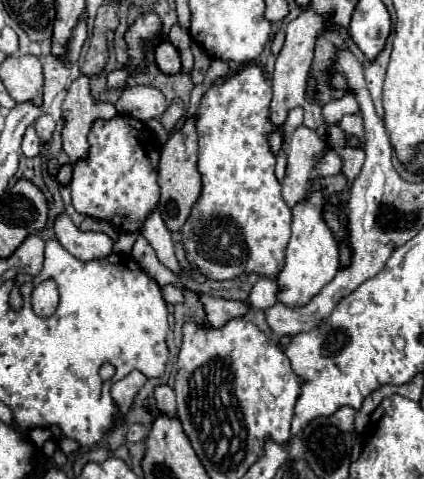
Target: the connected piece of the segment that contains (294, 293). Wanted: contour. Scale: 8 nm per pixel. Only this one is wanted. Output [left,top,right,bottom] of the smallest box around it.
[276,191,338,307]

